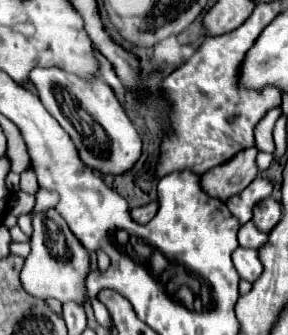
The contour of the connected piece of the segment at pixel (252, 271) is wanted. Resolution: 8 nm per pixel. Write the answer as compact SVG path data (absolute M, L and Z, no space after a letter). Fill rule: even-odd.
M238 246L232 254L232 260L234 260L234 266L240 274L240 278L248 280L248 282L254 282L260 278L262 274L262 264L258 260L258 252L252 250L252 248L242 248Z

